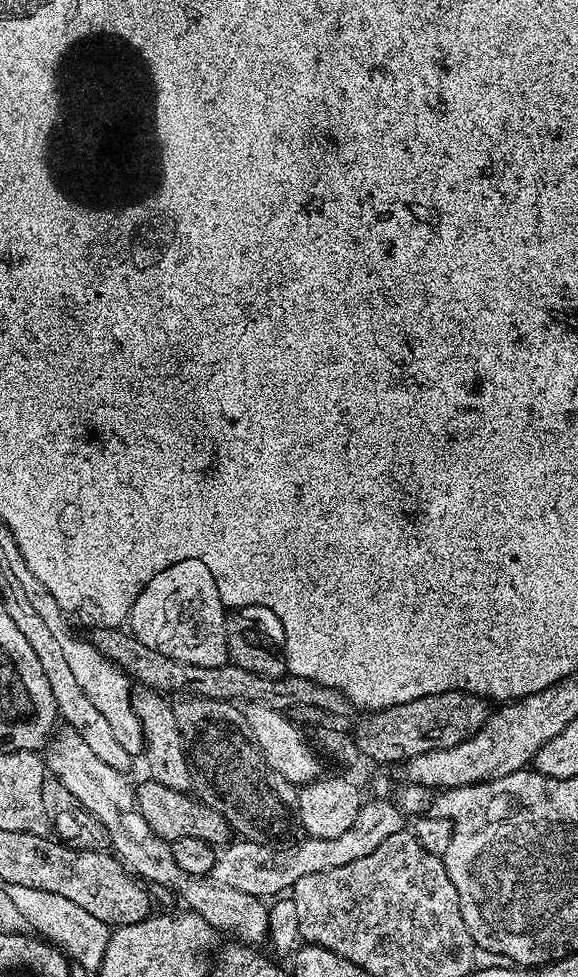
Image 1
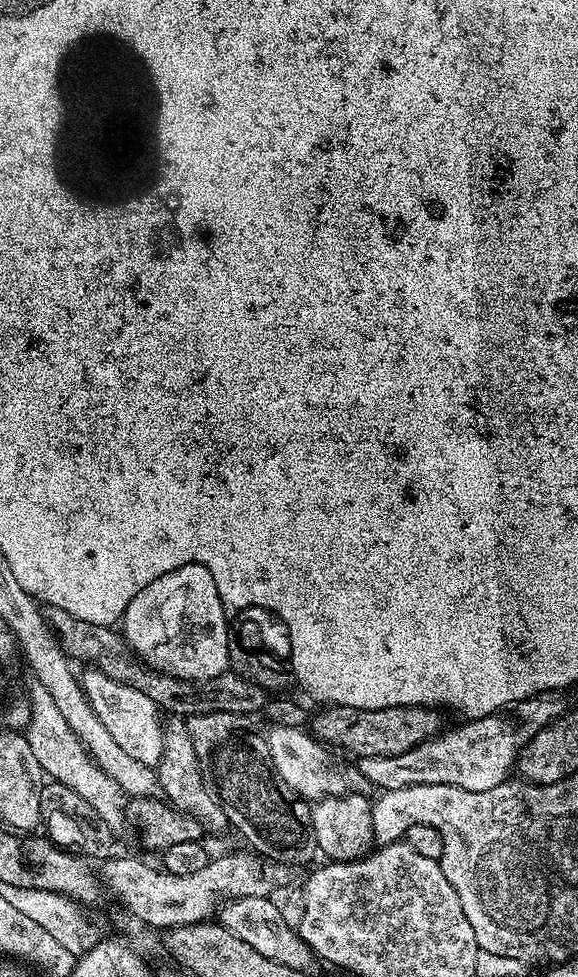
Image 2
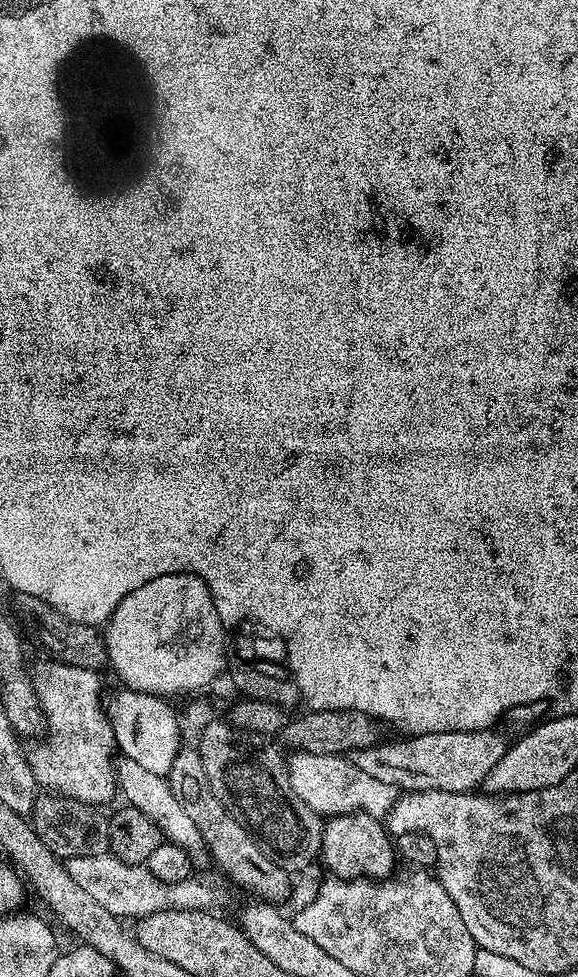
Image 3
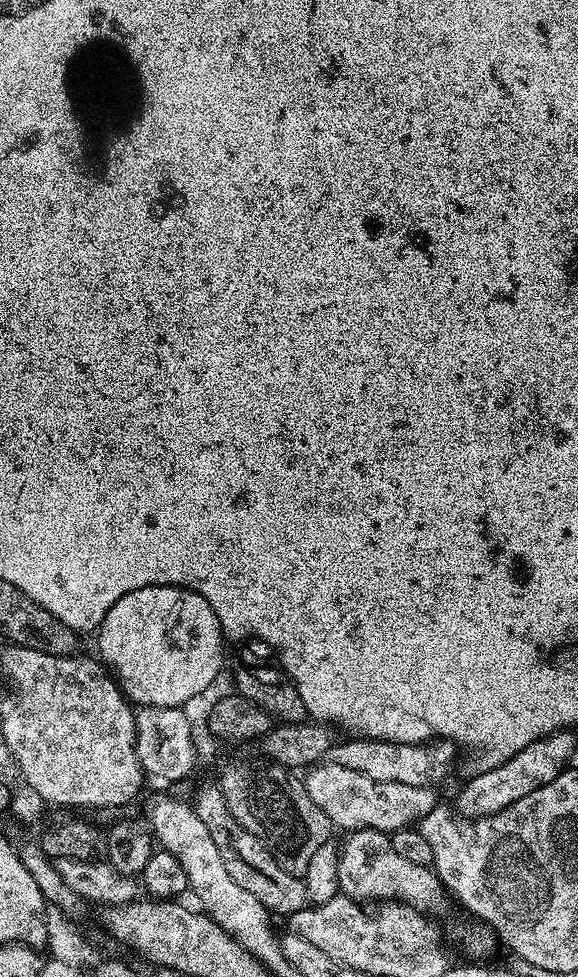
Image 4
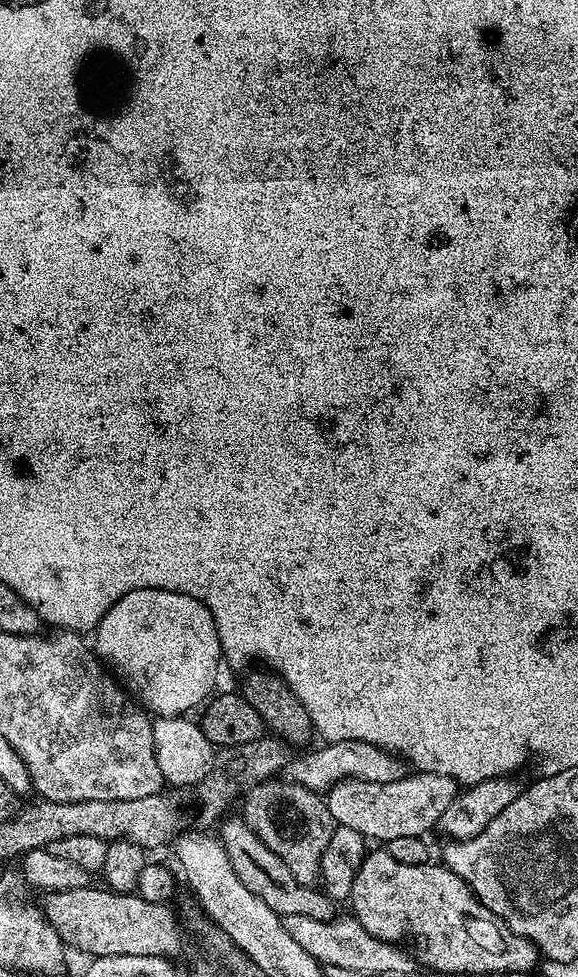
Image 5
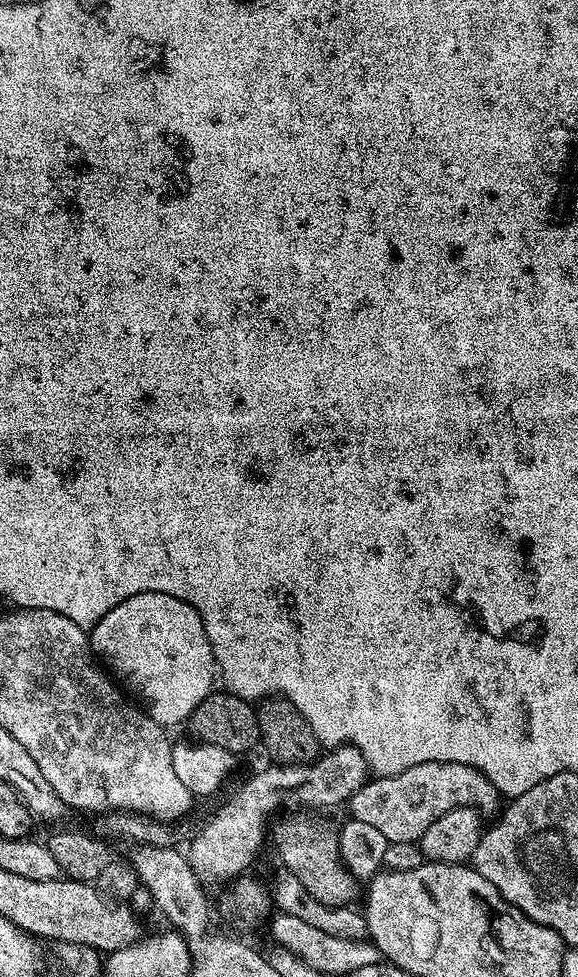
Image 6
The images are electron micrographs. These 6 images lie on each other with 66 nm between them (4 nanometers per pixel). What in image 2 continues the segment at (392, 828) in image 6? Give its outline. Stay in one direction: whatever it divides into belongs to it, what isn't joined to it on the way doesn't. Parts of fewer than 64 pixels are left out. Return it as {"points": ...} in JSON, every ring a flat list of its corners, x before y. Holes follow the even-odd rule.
{"points":[[272,724,266,732,272,768,303,800,315,802,327,796,345,796,349,792,363,793,365,781,360,778,352,780,352,772,344,760,339,760,331,747,325,746,304,728,291,728,281,724]]}

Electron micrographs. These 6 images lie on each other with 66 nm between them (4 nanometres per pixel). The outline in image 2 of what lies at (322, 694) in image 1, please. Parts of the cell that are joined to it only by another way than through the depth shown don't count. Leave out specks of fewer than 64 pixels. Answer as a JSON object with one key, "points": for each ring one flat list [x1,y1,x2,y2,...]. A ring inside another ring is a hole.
{"points":[[45,607,43,613,44,621,48,623,69,660,81,660,81,665,102,670,102,674,106,674,106,678,114,678,114,682,142,690,142,694,149,696,161,713,185,718,203,712,229,712,248,716,252,712,263,713,270,699,269,693,262,686,231,670,218,674,212,680,183,680,159,672,156,668,148,667,140,657,132,655,123,635,115,627,94,626,94,622,82,622,82,618,74,618,74,614,66,614,66,610,57,608]]}

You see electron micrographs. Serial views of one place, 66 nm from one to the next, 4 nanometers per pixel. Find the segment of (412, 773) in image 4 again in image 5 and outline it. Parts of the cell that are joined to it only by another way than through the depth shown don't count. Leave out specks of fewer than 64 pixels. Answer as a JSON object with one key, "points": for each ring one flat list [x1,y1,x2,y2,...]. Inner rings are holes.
{"points":[[333,740,325,743,317,752,289,759,282,772,294,784,301,784,311,792,323,793,340,780,361,780,362,782,398,782,406,775,406,764,395,752,374,746,370,742,357,740]]}

